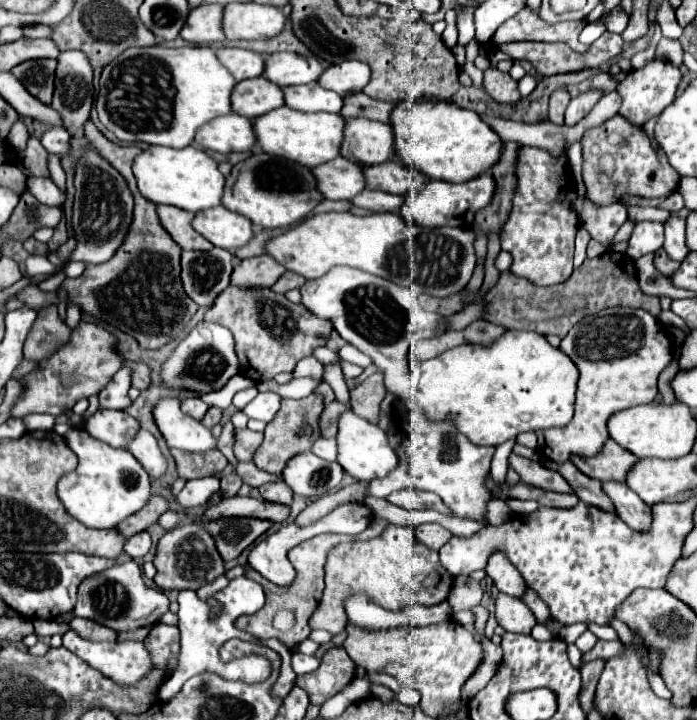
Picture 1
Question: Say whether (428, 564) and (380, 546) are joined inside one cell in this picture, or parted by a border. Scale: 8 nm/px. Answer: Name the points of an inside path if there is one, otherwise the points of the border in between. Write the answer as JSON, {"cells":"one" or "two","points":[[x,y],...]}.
{"cells":"one","points":[[392,554]]}

